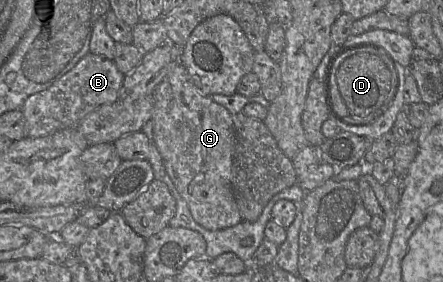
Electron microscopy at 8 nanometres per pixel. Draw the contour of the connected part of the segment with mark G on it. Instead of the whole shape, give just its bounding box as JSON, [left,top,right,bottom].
[153,62,242,230]

